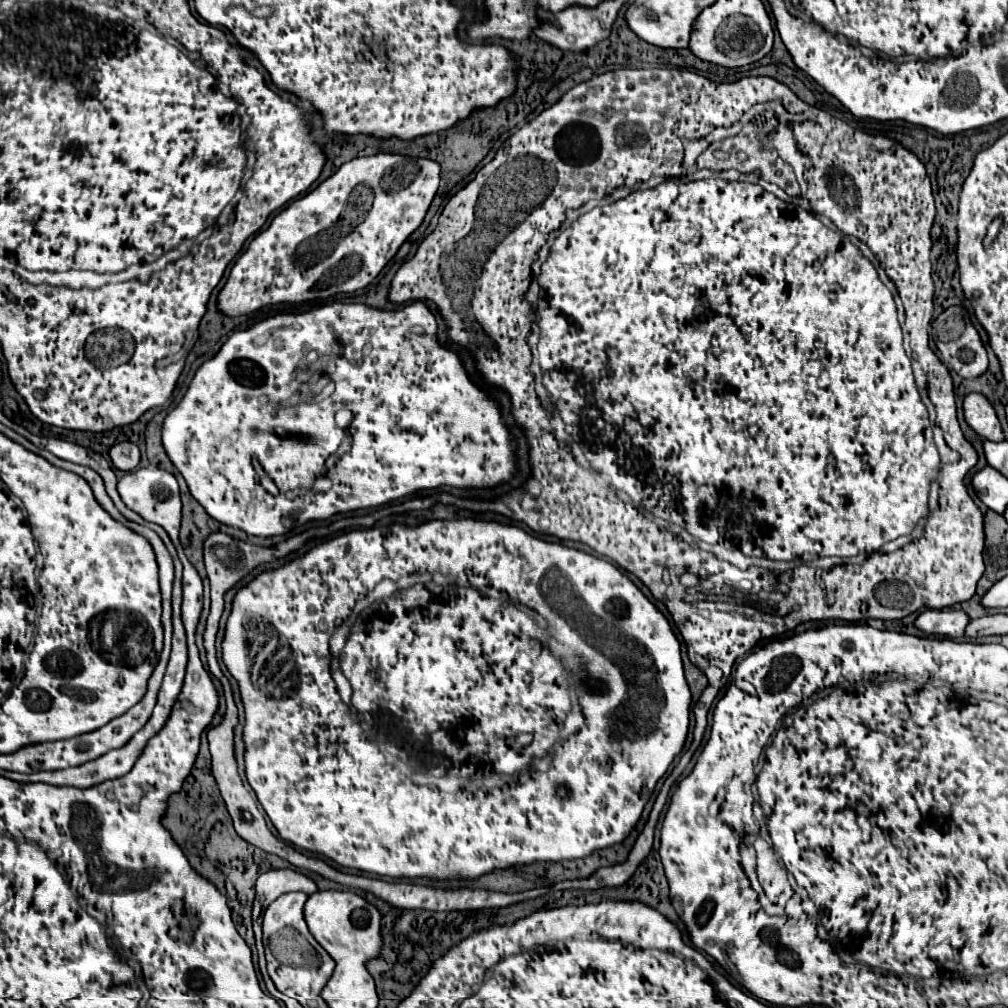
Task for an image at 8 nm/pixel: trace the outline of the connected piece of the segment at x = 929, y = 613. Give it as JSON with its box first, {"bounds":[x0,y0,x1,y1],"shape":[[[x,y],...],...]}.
{"bounds":[914,609,968,639],"shape":[[[926,609],[920,613],[914,621],[914,627],[938,637],[950,637],[958,639],[964,635],[964,629],[968,625],[968,615],[964,611],[952,611],[952,609]]]}

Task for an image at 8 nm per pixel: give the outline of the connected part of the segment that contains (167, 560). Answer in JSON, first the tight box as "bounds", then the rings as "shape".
{"bounds":[144,529,172,607],"shape":[[[146,529],[144,535],[146,535],[148,543],[152,543],[152,549],[154,549],[154,555],[156,555],[158,575],[160,575],[160,591],[162,591],[162,607],[168,607],[170,597],[172,597],[172,557],[154,531]]]}

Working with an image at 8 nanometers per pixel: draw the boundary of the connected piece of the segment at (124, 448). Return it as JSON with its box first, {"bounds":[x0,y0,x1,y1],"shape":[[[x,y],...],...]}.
{"bounds":[108,441,140,473],"shape":[[[120,441],[120,443],[112,445],[110,451],[108,451],[108,455],[110,455],[112,465],[114,465],[116,469],[124,471],[124,473],[134,471],[134,469],[138,467],[138,463],[140,463],[140,451],[138,451],[138,447],[136,447],[134,443],[130,443],[130,441]]]}

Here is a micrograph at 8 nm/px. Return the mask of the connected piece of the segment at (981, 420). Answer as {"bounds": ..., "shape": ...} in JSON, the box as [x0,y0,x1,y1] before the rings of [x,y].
{"bounds":[964,393,1004,441],"shape":[[[970,393],[964,399],[964,419],[966,423],[984,439],[990,441],[1002,441],[1004,433],[1000,427],[1000,421],[988,403],[988,399],[980,393]]]}

